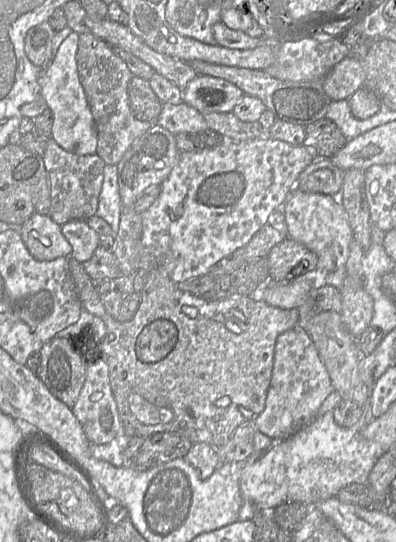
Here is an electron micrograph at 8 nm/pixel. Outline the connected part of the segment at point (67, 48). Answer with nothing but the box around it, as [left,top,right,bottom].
[40,31,97,155]

